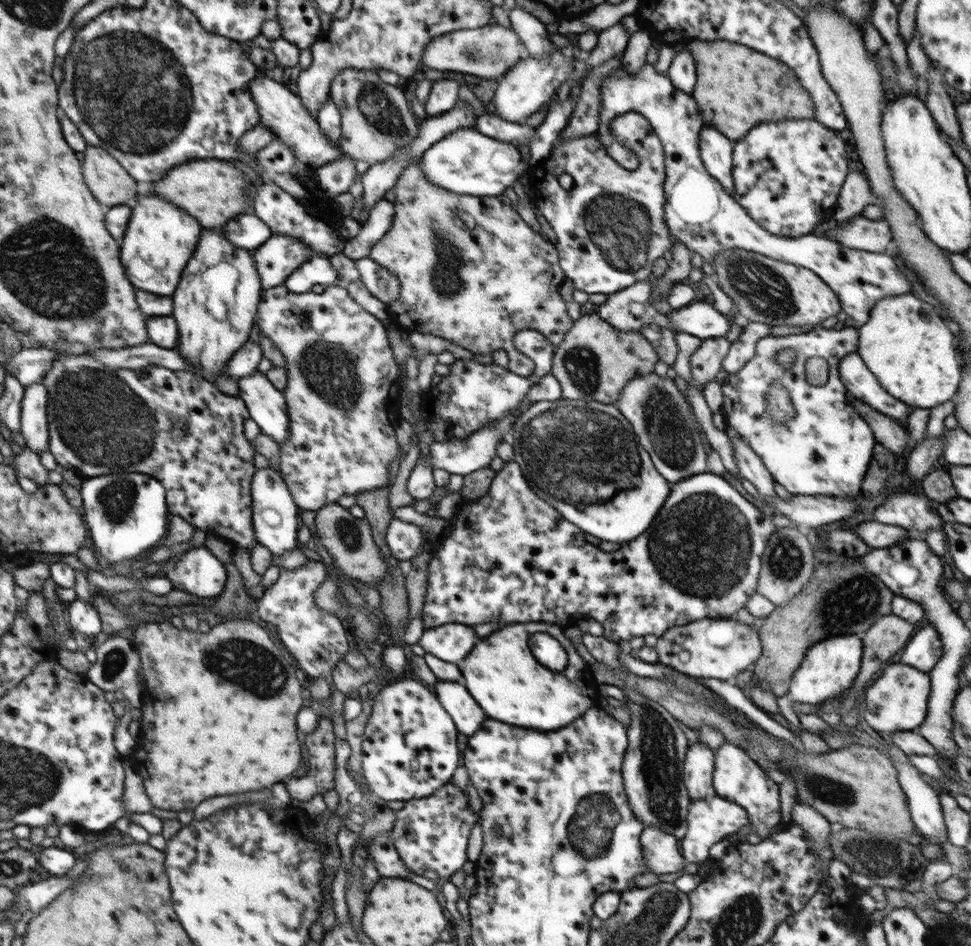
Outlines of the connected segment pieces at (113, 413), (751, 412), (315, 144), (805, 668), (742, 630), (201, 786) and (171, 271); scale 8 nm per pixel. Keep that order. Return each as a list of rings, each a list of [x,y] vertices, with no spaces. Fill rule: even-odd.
[[[60,353],[58,359],[54,359],[54,365],[50,372],[44,375],[44,379],[41,380],[42,384],[46,386],[48,401],[47,401],[47,418],[49,428],[49,450],[54,455],[54,458],[59,468],[66,468],[66,470],[72,470],[74,474],[80,478],[90,478],[94,476],[106,476],[108,474],[116,474],[116,472],[138,472],[151,477],[156,477],[168,490],[168,506],[170,511],[175,515],[181,516],[186,522],[194,525],[196,528],[202,528],[206,531],[206,534],[216,535],[223,537],[223,540],[230,542],[233,545],[234,551],[232,554],[232,562],[243,578],[243,583],[247,588],[250,596],[256,596],[258,598],[264,595],[266,588],[262,588],[262,576],[254,572],[251,564],[251,551],[256,545],[258,545],[257,538],[254,536],[254,524],[253,524],[253,478],[256,473],[256,466],[252,462],[252,456],[254,456],[254,448],[252,443],[248,442],[244,438],[244,420],[251,418],[246,410],[245,401],[239,396],[227,396],[221,392],[215,383],[204,379],[202,375],[191,371],[173,371],[169,368],[148,365],[144,368],[138,369],[112,369],[108,365],[104,365],[102,361],[98,361],[96,357],[92,355],[68,355],[66,353]],[[182,418],[186,420],[186,435],[182,439],[174,439],[170,435],[172,426],[176,424],[176,420]]]
[[[816,325],[810,332],[804,334],[790,334],[790,336],[768,336],[760,338],[754,346],[753,357],[742,369],[729,373],[722,383],[722,395],[724,398],[721,412],[724,416],[725,426],[734,428],[740,432],[740,436],[748,442],[748,446],[754,450],[764,466],[770,471],[775,482],[783,486],[793,495],[824,495],[833,497],[858,497],[860,486],[868,472],[870,461],[877,445],[874,433],[870,425],[858,414],[854,406],[849,402],[850,393],[842,384],[838,375],[838,366],[846,354],[857,352],[859,333],[855,326],[846,328],[838,326],[827,330]],[[792,347],[796,351],[796,364],[790,368],[784,368],[776,364],[776,352],[784,348]],[[812,356],[825,358],[829,363],[829,377],[824,385],[810,385],[806,382],[804,364]],[[772,384],[782,384],[788,388],[789,398],[793,404],[796,415],[786,423],[776,423],[770,419],[767,412],[767,397]]]
[[[264,74],[255,75],[250,80],[250,93],[254,103],[258,105],[260,123],[266,125],[276,137],[278,137],[296,156],[299,165],[317,168],[342,158],[339,143],[334,144],[319,130],[318,121],[312,117],[312,113],[304,107],[302,99],[295,95],[281,82],[277,82]]]
[[[859,635],[834,636],[813,644],[806,650],[798,670],[790,678],[788,694],[777,698],[780,713],[791,725],[794,737],[799,736],[802,725],[798,715],[793,711],[794,704],[823,704],[826,700],[834,700],[842,692],[846,692],[860,671],[864,644]]]
[[[734,617],[702,619],[669,628],[663,636],[658,637],[655,649],[658,662],[671,666],[684,675],[723,681],[732,681],[740,672],[753,668],[762,654],[759,634]]]
[[[248,619],[227,620],[215,625],[208,633],[200,631],[187,631],[172,625],[171,621],[143,622],[136,626],[130,632],[140,653],[140,662],[142,663],[143,675],[145,677],[145,692],[143,695],[143,705],[141,710],[144,736],[142,742],[139,742],[139,749],[132,755],[140,762],[140,766],[146,768],[146,774],[142,770],[143,784],[146,790],[146,796],[149,796],[150,803],[158,809],[174,812],[180,810],[194,810],[196,806],[186,806],[186,804],[200,804],[208,798],[214,796],[226,796],[226,794],[240,794],[240,792],[260,792],[264,788],[270,788],[276,782],[282,782],[288,778],[298,766],[302,758],[302,744],[296,734],[296,712],[302,707],[302,686],[298,679],[299,664],[296,659],[286,650],[284,646],[278,646],[266,630],[262,630],[258,624]]]
[[[142,193],[142,198],[133,207],[133,218],[130,219],[122,244],[122,265],[136,290],[150,292],[158,296],[172,296],[180,283],[182,272],[204,230],[202,224],[186,209],[174,205],[162,195]]]

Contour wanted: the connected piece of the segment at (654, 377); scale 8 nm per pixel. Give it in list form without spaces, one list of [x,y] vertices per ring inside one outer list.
[[[654,372],[632,378],[613,405],[632,425],[640,444],[648,451],[654,468],[673,485],[689,476],[708,472],[705,446],[702,444],[700,424],[686,398],[666,376]]]

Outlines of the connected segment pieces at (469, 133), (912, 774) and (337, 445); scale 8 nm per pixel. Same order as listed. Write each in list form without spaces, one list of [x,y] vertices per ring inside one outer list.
[[[475,127],[460,128],[448,133],[424,151],[419,162],[426,177],[438,187],[474,196],[498,197],[514,182],[520,181],[522,176],[529,174],[529,165],[524,162],[518,147],[486,136],[476,131]]]
[[[884,745],[884,748],[890,753],[889,760],[896,770],[902,791],[908,798],[907,806],[912,823],[928,841],[936,844],[950,841],[943,824],[940,794],[930,787],[928,782],[924,782],[918,768],[900,748],[896,745]]]
[[[338,284],[330,285],[322,294],[290,293],[283,285],[276,288],[266,288],[264,299],[261,301],[260,311],[257,320],[260,333],[268,338],[278,350],[284,355],[287,381],[283,396],[286,398],[288,417],[290,417],[290,438],[280,444],[280,473],[296,505],[302,510],[320,510],[326,504],[338,502],[342,495],[353,494],[354,496],[362,491],[389,486],[388,465],[396,461],[401,454],[396,428],[400,424],[403,409],[401,406],[401,385],[398,379],[400,371],[395,362],[392,348],[387,338],[387,332],[381,320],[363,310],[345,290],[344,286]]]

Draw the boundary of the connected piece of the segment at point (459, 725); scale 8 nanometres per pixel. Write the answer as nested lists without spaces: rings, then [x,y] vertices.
[[[438,680],[435,684],[435,695],[444,710],[450,714],[459,733],[469,737],[478,732],[478,728],[482,728],[486,716],[462,682]]]

